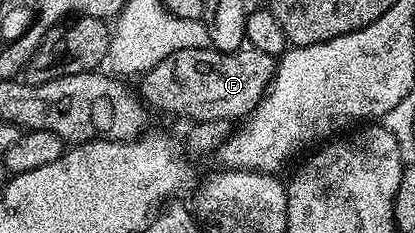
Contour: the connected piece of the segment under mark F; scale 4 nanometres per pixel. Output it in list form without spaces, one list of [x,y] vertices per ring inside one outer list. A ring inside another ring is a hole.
[[[210,46],[196,48],[180,48],[180,52],[172,52],[160,64],[141,75],[140,97],[151,111],[163,110],[166,114],[175,114],[178,118],[191,118],[191,123],[221,122],[247,117],[258,106],[260,100],[270,89],[270,84],[277,70],[275,57],[259,49],[244,46],[232,53],[220,52]]]

